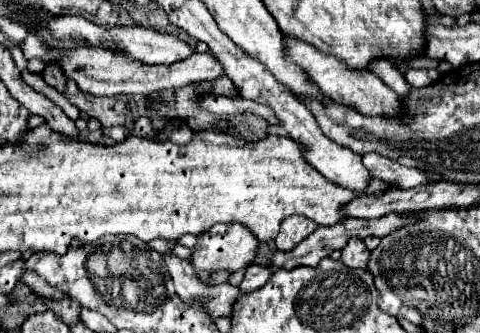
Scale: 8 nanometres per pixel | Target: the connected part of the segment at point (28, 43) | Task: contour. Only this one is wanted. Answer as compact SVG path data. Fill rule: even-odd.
M27 35L27 39L19 45L21 45L27 59L31 59L31 57L43 59L47 55L47 47L45 47L45 43L41 43L41 39L37 39L37 35Z

